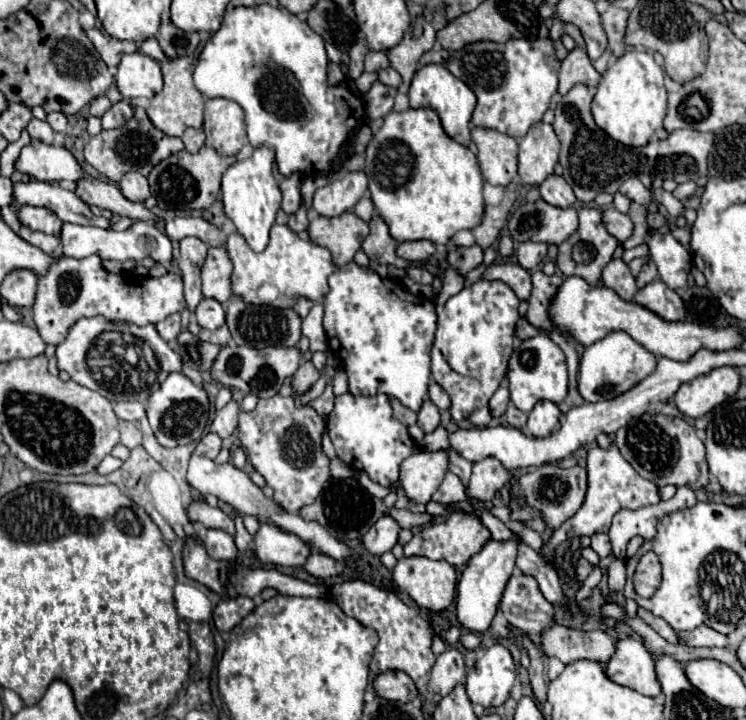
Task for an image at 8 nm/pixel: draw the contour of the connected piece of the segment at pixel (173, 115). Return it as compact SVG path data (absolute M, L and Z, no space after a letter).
M183 56L183 60L169 60L161 66L165 88L161 94L151 98L151 104L147 108L147 114L151 122L165 134L169 136L181 136L185 128L201 128L203 126L203 94L195 88L193 84L193 70L195 70L197 58L193 56Z

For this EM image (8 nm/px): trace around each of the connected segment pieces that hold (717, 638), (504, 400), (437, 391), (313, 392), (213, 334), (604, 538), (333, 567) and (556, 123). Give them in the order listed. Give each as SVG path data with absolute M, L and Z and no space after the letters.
M699 626L689 632L679 632L683 636L683 642L687 646L707 646L707 648L727 648L729 646L729 636L715 632L709 626Z
M501 386L489 400L489 408L491 408L491 416L493 418L501 418L507 410L509 404L509 390L505 386Z
M431 382L429 386L429 398L433 400L433 404L439 408L439 410L447 410L451 406L451 400L447 396L447 392L437 384L437 382Z
M321 375L316 384L314 384L313 388L301 397L302 404L307 404L308 401L313 400L321 395L326 385L326 379L323 375Z
M221 326L221 328L217 328L217 330L201 330L201 332L199 332L199 340L225 346L225 344L231 342L231 334L229 334L227 326Z
M595 534L591 538L591 548L601 556L601 558L607 558L611 554L611 542L609 542L609 536L607 534Z
M313 554L307 558L305 562L305 570L315 576L315 578L329 578L329 576L337 576L339 574L339 562L325 556L325 554Z
M583 84L573 86L557 104L553 120L553 130L561 142L559 164L563 166L563 178L573 188L577 200L591 202L601 192L615 194L619 190L619 184L629 176L641 178L647 186L653 180L653 176L659 176L663 180L675 178L675 182L687 182L707 176L707 158L713 148L711 132L675 130L667 136L667 140L651 138L651 142L641 148L623 146L609 138L595 124L591 116L591 100L593 90L589 90Z

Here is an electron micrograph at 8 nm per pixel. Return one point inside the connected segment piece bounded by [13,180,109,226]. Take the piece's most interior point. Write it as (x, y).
(66, 205)

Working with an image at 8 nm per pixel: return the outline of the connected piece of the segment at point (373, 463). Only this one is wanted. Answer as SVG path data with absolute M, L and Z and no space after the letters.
M347 392L337 396L335 408L327 416L327 426L337 458L349 468L365 472L373 482L385 488L399 480L401 462L417 450L413 438L407 432L407 426L393 416L391 402L385 394L353 396Z

